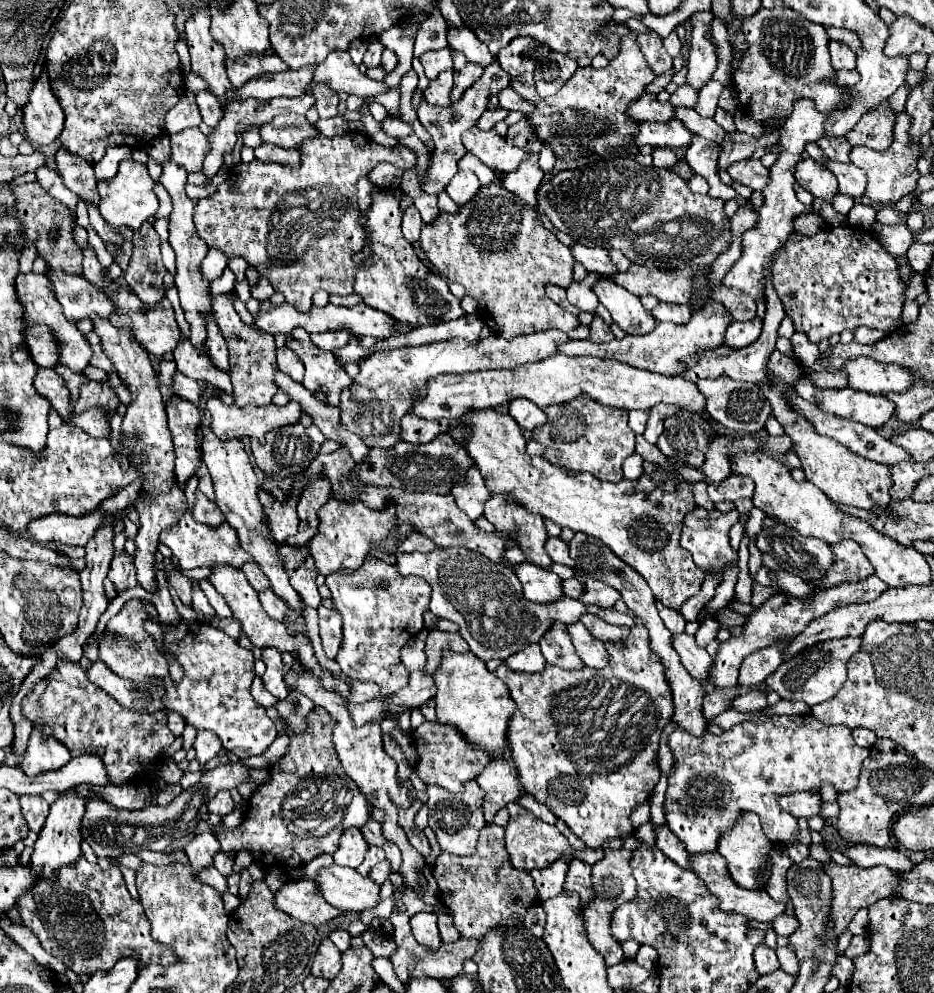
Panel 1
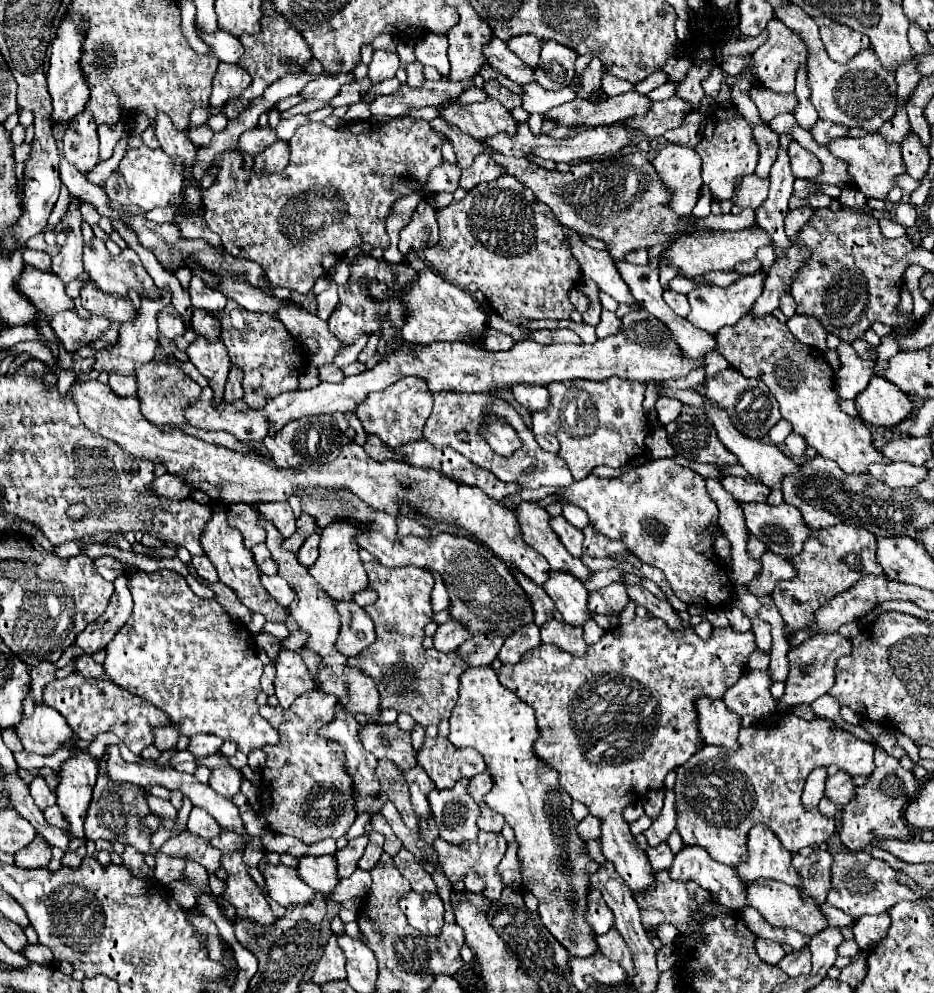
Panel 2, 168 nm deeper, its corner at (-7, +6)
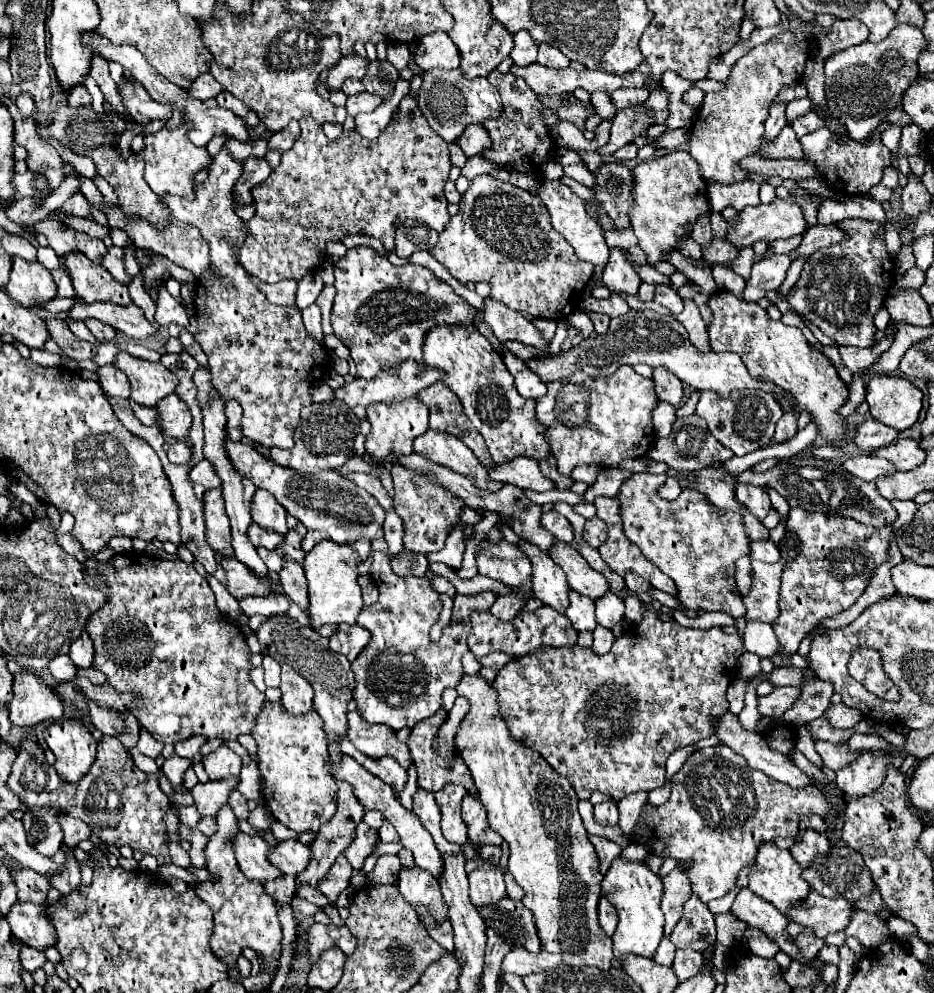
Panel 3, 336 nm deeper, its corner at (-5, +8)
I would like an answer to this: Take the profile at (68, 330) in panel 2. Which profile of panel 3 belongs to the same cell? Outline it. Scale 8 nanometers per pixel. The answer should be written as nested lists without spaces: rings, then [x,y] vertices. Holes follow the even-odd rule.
[[[78,302],[76,306],[70,308],[68,316],[76,322],[96,318],[136,340],[144,340],[158,330],[158,324],[150,324],[136,304],[118,306],[118,304],[102,304],[102,302],[96,302],[96,304]]]

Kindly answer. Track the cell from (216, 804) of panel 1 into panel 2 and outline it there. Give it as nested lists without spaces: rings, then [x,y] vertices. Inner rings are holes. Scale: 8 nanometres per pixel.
[[[216,766],[210,776],[210,786],[218,794],[232,798],[242,786],[242,772],[236,768],[230,768],[230,766]]]

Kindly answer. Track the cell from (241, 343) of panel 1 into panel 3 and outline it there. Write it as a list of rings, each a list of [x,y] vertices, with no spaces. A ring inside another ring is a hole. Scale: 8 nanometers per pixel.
[[[222,146],[218,156],[212,158],[208,182],[196,190],[194,200],[176,198],[176,196],[164,196],[162,200],[168,206],[168,210],[172,212],[172,216],[176,216],[176,220],[196,226],[200,230],[202,238],[210,246],[214,274],[198,280],[198,284],[196,284],[194,310],[196,310],[196,320],[198,320],[200,332],[194,338],[202,346],[204,354],[208,356],[212,384],[216,386],[220,396],[224,396],[226,400],[236,398],[242,404],[242,408],[244,408],[242,434],[246,438],[250,438],[262,446],[268,446],[268,448],[274,448],[274,446],[292,448],[294,446],[292,436],[294,436],[296,426],[300,424],[300,410],[304,406],[312,404],[310,388],[314,382],[318,382],[324,376],[324,372],[328,372],[330,358],[328,358],[324,344],[318,344],[308,336],[308,332],[302,324],[300,310],[268,304],[264,294],[260,294],[260,290],[256,290],[256,286],[252,286],[252,280],[248,278],[248,274],[240,266],[240,262],[236,262],[236,258],[232,258],[232,250],[230,250],[232,242],[242,242],[244,234],[246,234],[244,220],[238,218],[232,208],[232,186],[242,176],[242,172],[244,172],[244,162],[238,162],[230,154],[230,150],[226,146]]]

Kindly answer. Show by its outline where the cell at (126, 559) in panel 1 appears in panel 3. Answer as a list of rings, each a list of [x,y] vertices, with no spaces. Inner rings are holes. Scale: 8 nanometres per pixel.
[[[86,630],[80,634],[78,640],[72,642],[68,656],[72,658],[72,662],[78,668],[92,666],[92,660],[94,660],[94,642],[92,642],[92,638],[90,638],[90,634]]]

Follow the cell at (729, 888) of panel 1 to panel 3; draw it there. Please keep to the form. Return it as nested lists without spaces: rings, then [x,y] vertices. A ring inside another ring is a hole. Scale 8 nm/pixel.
[[[810,890],[804,902],[790,906],[784,914],[790,922],[798,922],[804,928],[812,930],[814,936],[824,938],[830,932],[844,930],[848,918],[852,914],[852,904],[844,902],[844,898],[826,898],[816,890]]]

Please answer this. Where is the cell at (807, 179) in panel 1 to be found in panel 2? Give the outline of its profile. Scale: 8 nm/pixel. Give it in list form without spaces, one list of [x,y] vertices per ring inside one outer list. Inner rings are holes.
[[[790,142],[788,146],[788,156],[792,162],[792,172],[796,178],[816,178],[820,174],[820,162],[816,160],[814,154],[806,152],[798,142]]]

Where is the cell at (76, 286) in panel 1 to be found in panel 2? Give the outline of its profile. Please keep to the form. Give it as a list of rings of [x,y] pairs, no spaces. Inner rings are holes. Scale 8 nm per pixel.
[[[24,248],[22,250],[22,258],[26,264],[38,268],[38,270],[44,270],[44,272],[50,272],[50,264],[52,264],[52,258],[46,254],[46,252],[40,252],[40,250],[30,250],[30,248]]]

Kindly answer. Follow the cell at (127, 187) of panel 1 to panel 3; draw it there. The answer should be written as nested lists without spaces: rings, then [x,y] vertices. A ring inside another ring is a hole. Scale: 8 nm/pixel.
[[[178,126],[174,130],[164,128],[156,134],[144,136],[146,146],[140,152],[140,158],[146,164],[144,180],[158,196],[172,194],[172,196],[184,196],[184,198],[192,200],[194,198],[194,186],[192,186],[194,172],[198,172],[200,168],[204,168],[206,164],[212,162],[206,148],[198,148],[186,138],[186,130],[188,130],[188,126]]]

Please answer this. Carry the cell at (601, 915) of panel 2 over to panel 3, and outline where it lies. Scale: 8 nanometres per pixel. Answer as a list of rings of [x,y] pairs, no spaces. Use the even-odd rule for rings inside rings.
[[[600,898],[600,902],[598,902],[598,920],[600,920],[600,928],[606,932],[606,936],[612,936],[616,930],[618,916],[616,916],[614,906],[606,898]]]

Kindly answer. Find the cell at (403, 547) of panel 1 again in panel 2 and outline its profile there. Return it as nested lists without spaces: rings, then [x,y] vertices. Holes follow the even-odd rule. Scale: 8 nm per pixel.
[[[402,518],[398,522],[398,536],[404,538],[404,536],[428,536],[428,530],[422,530],[422,524],[416,522],[416,520],[410,520],[410,518]]]

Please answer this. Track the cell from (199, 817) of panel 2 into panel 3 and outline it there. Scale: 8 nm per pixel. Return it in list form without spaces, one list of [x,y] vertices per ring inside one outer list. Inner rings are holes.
[[[238,778],[196,784],[190,794],[194,796],[194,806],[198,808],[200,816],[216,816],[218,808],[224,804],[224,800],[228,800],[228,794],[236,788],[236,784]]]

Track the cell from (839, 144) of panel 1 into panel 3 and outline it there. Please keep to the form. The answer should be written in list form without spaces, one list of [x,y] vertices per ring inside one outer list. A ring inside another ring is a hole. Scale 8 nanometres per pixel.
[[[812,110],[792,122],[792,128],[794,128],[794,132],[800,138],[806,136],[806,134],[810,134],[810,132],[814,132],[814,130],[818,130],[818,128],[824,128],[824,126],[826,126],[826,122],[816,112],[812,112]]]

